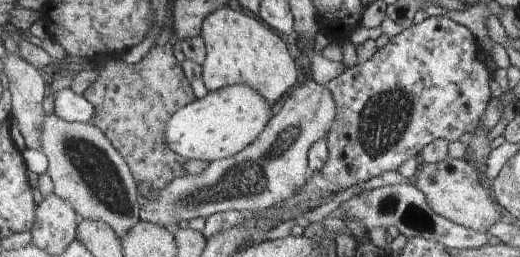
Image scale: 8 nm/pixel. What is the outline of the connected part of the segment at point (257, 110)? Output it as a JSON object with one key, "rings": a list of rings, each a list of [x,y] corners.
{"rings":[[[247,84],[221,88],[205,98],[196,98],[173,114],[165,126],[165,140],[185,159],[207,160],[209,163],[228,159],[259,138],[275,116],[272,107],[273,104],[269,104],[265,96]]]}

